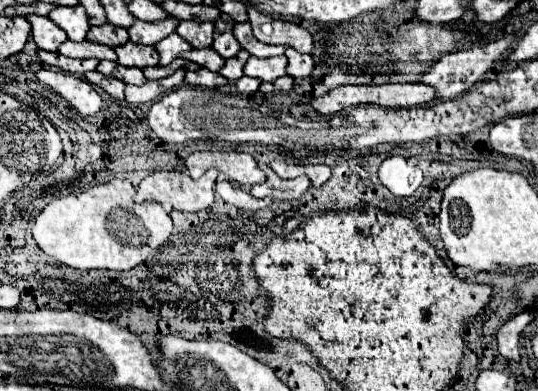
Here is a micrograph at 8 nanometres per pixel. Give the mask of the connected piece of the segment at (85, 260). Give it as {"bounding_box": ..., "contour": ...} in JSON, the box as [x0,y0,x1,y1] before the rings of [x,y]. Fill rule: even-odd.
{"bounding_box":[33,180,133,270],"contour":[[[111,180],[107,184],[91,186],[79,194],[53,198],[37,214],[33,238],[47,256],[77,270],[125,268],[125,248],[121,248],[121,244],[117,244],[117,240],[113,240],[113,236],[105,232],[105,212],[109,212],[113,204],[131,204],[133,202],[131,196],[133,196],[131,182]]]}

